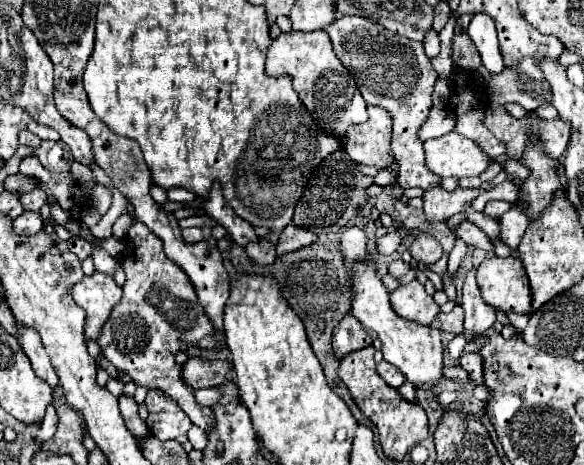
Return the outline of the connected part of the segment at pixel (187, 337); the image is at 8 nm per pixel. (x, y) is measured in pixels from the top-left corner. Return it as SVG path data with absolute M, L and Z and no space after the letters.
M136 222L126 236L126 250L122 254L122 268L126 272L126 282L124 282L124 296L122 300L114 306L114 312L110 314L110 320L106 320L106 324L102 326L102 332L98 336L98 346L102 350L102 354L118 368L124 370L132 376L132 380L136 382L136 386L148 386L148 388L160 388L164 390L168 396L172 396L182 410L188 414L188 418L200 426L206 434L210 434L214 430L214 412L210 406L202 406L196 396L194 396L194 388L190 388L184 380L182 380L182 364L178 364L174 358L182 348L194 346L198 344L198 340L204 338L216 338L216 328L210 322L210 318L206 316L202 304L198 304L198 296L194 292L194 286L190 284L190 278L186 276L186 272L182 272L178 268L178 264L174 264L172 260L168 260L168 256L162 250L162 240L158 240L158 236L154 236L150 232L150 228L146 228L142 222Z

